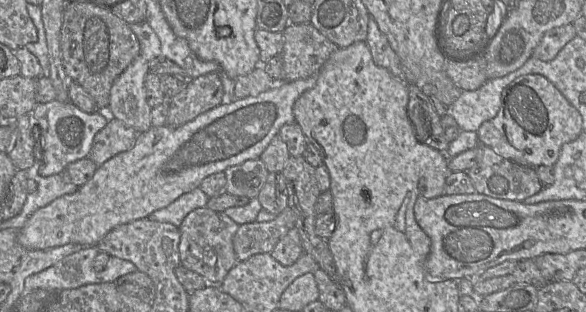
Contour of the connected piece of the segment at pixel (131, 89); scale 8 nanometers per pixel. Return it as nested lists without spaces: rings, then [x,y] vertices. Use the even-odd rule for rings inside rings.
[[[139,55],[114,81],[110,90],[107,114],[136,132],[151,128],[151,107],[146,102],[145,77],[149,62]]]

